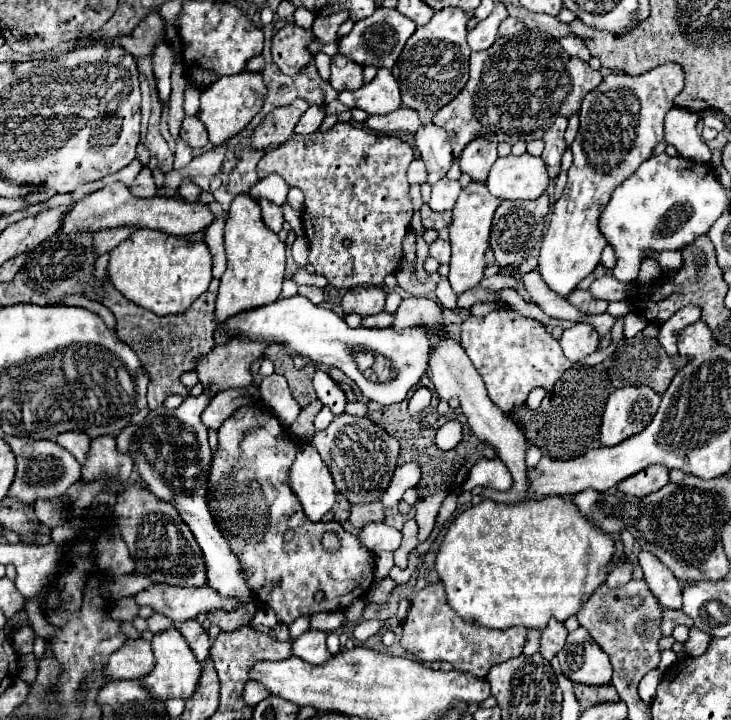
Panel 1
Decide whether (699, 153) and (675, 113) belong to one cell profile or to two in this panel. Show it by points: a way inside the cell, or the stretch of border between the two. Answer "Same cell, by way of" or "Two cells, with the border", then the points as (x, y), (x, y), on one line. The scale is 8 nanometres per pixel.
Same cell, by way of (689, 133)

